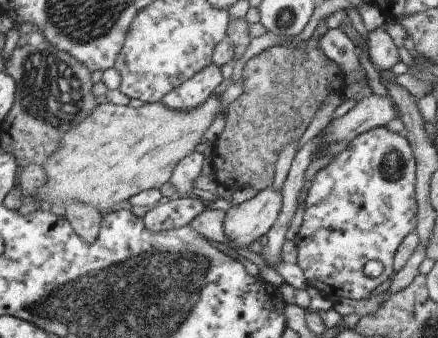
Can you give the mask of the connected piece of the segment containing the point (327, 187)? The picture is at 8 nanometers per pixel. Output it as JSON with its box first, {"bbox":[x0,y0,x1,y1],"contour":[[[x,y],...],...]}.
{"bbox":[295,126,418,295],"contour":[[[383,126],[360,134],[357,138],[354,138],[350,143],[348,143],[348,145],[345,150],[338,153],[337,156],[333,158],[333,161],[327,167],[319,170],[319,172],[315,174],[311,187],[308,191],[303,223],[295,240],[298,250],[298,265],[299,268],[303,270],[306,284],[309,288],[317,289],[322,295],[324,294],[323,284],[337,286],[339,282],[349,280],[349,278],[351,278],[351,272],[359,272],[359,270],[363,270],[363,266],[365,266],[365,263],[369,260],[369,258],[373,258],[373,260],[377,258],[377,262],[381,262],[381,264],[383,264],[383,272],[377,276],[377,286],[379,286],[382,282],[385,282],[385,280],[387,280],[387,278],[389,278],[389,276],[391,276],[394,272],[394,256],[397,252],[398,246],[411,231],[416,230],[416,212],[418,209],[415,188],[416,160],[412,151],[412,146],[407,138],[401,136],[399,133],[388,130],[385,126]]]}

